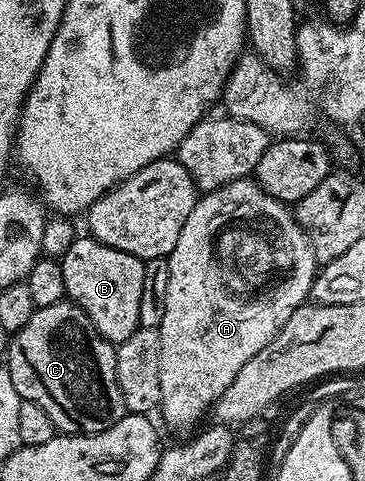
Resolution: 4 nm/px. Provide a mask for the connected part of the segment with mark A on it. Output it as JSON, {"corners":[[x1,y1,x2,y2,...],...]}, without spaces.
{"corners":[[253,178,236,180,214,192,204,193,187,222,183,222,179,242,175,242,175,250,171,250,167,259,167,302,159,329,159,416,165,419,167,427,185,432,202,423,205,412,207,416,223,390,235,382,235,374,239,374,263,346,272,342,287,318,310,299,319,265,294,209,271,198]]}

